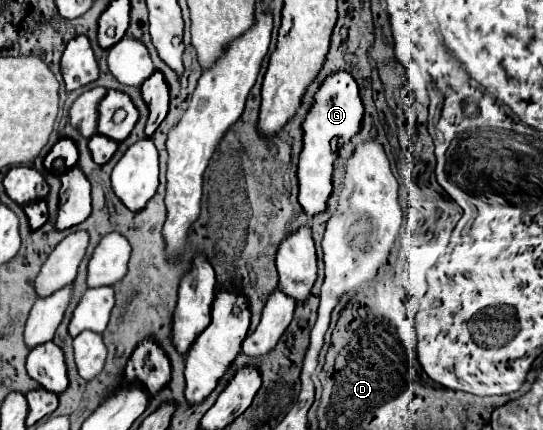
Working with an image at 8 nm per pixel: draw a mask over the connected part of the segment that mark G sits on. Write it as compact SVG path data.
M346 71L328 73L328 77L314 95L312 107L308 109L302 121L302 153L298 157L296 173L300 183L298 201L308 215L316 215L326 209L326 201L332 193L332 173L338 157L336 151L342 143L346 143L354 135L354 129L360 129L362 113L364 107L354 77Z

